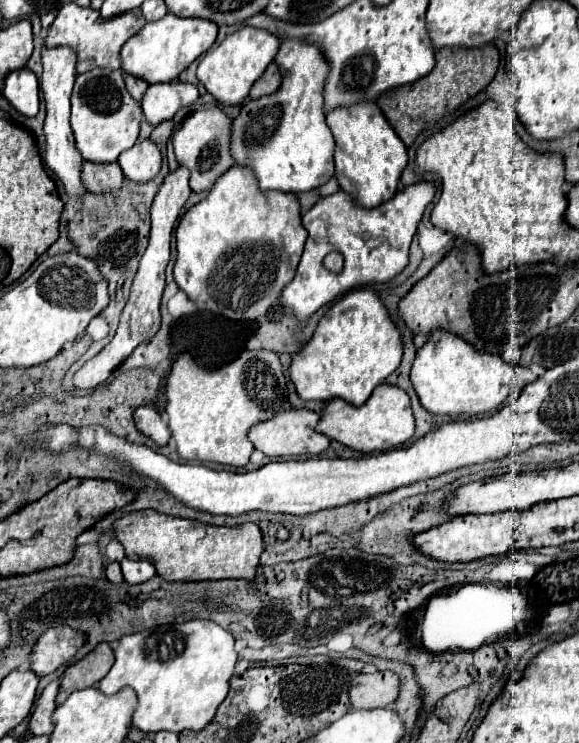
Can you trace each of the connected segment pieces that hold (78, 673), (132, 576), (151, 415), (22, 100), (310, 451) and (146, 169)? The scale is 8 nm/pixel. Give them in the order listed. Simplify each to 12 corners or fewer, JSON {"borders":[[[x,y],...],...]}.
{"borders":[[[99,643],[65,669],[57,693],[61,705],[73,691],[107,675],[113,649]],[[123,559],[127,583],[143,583],[155,575],[153,563],[145,559]],[[137,407],[137,429],[159,447],[169,443],[171,431],[153,407]],[[27,67],[7,75],[3,93],[25,117],[39,111],[39,81]],[[285,409],[249,429],[269,457],[319,455],[329,437],[319,415]],[[151,139],[119,155],[125,177],[149,181],[161,169],[161,151]]]}

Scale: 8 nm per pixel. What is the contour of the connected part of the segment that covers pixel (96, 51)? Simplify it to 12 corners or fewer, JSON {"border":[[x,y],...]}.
{"border":[[61,7],[47,47],[77,51],[77,73],[119,69],[119,51],[145,25],[139,9],[103,19]]}

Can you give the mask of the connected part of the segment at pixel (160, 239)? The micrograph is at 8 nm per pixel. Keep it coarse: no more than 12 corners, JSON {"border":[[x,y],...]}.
{"border":[[177,167],[151,205],[149,247],[111,343],[75,375],[95,389],[161,325],[171,231],[189,189]]}

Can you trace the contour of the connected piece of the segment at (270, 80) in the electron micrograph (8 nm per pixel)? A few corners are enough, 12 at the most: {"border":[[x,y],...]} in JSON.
{"border":[[275,63],[255,81],[249,99],[271,95],[281,85]]}

